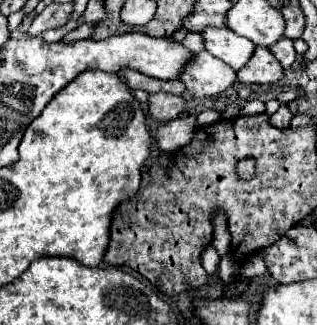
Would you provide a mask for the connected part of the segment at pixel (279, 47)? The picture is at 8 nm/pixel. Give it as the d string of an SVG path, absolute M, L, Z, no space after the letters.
M281 38L277 44L273 44L271 48L269 48L273 54L275 54L275 58L281 62L281 66L283 68L289 68L293 62L295 62L295 48L293 48L293 40L291 38Z

